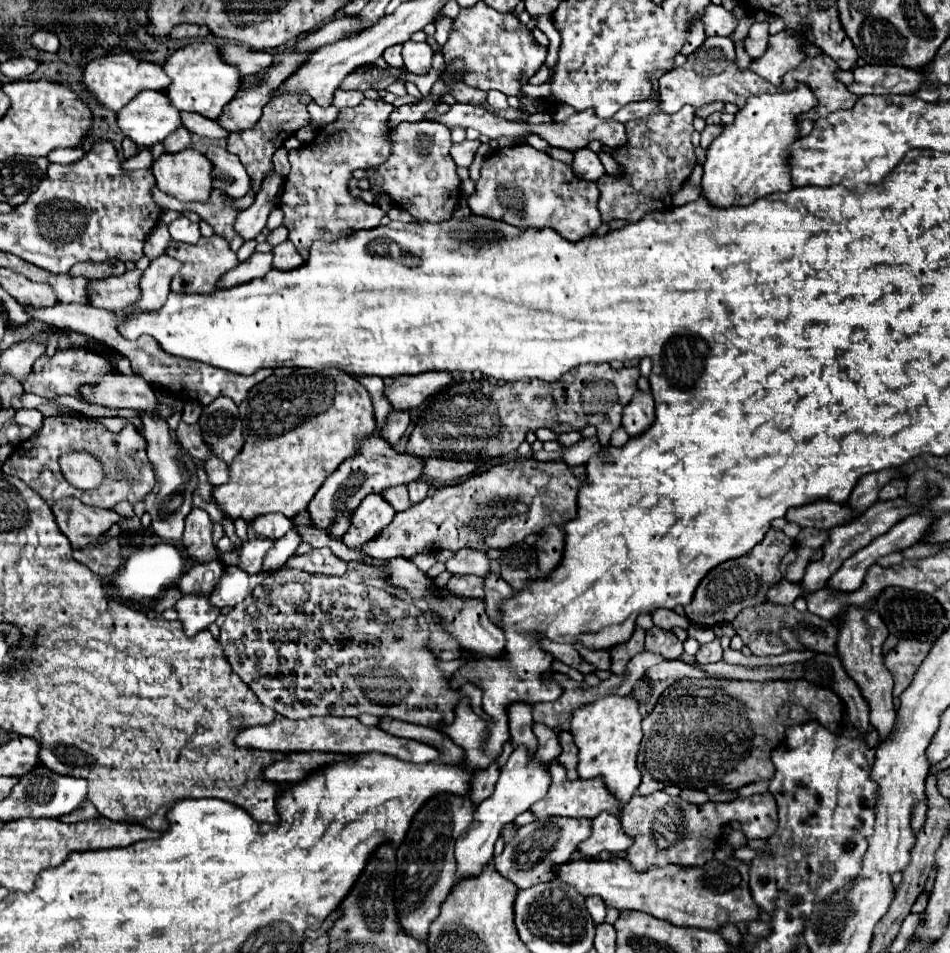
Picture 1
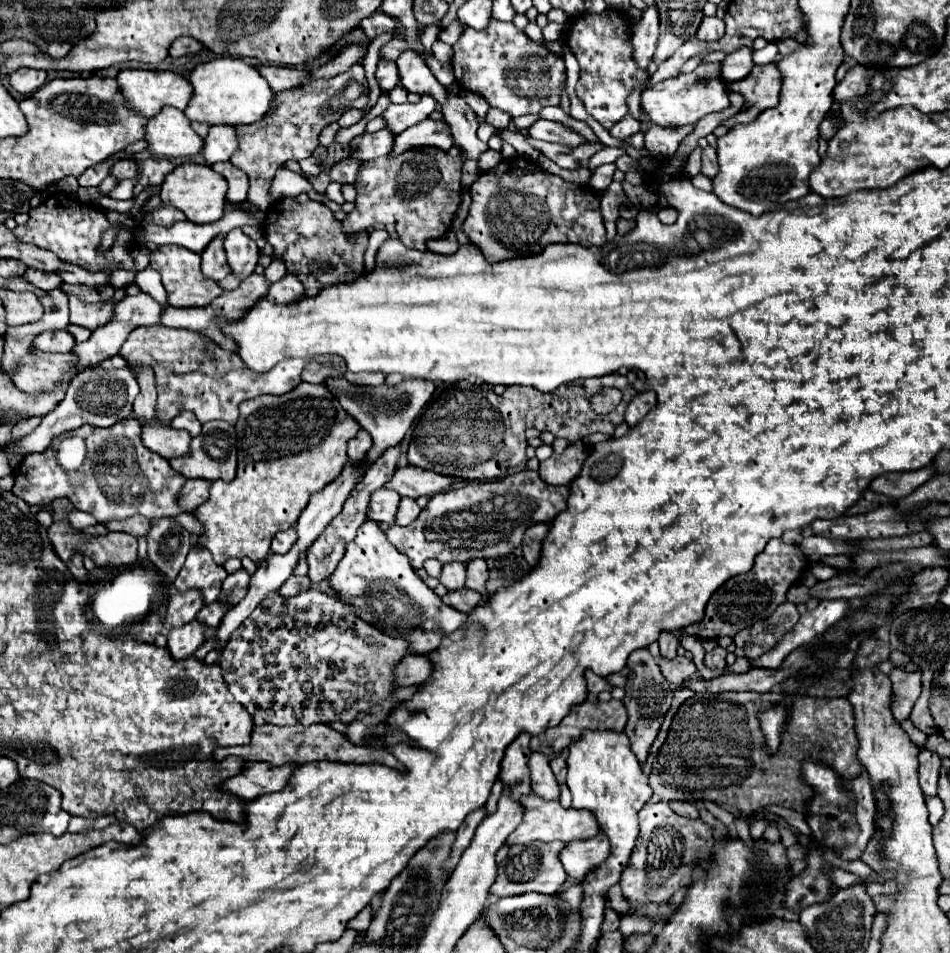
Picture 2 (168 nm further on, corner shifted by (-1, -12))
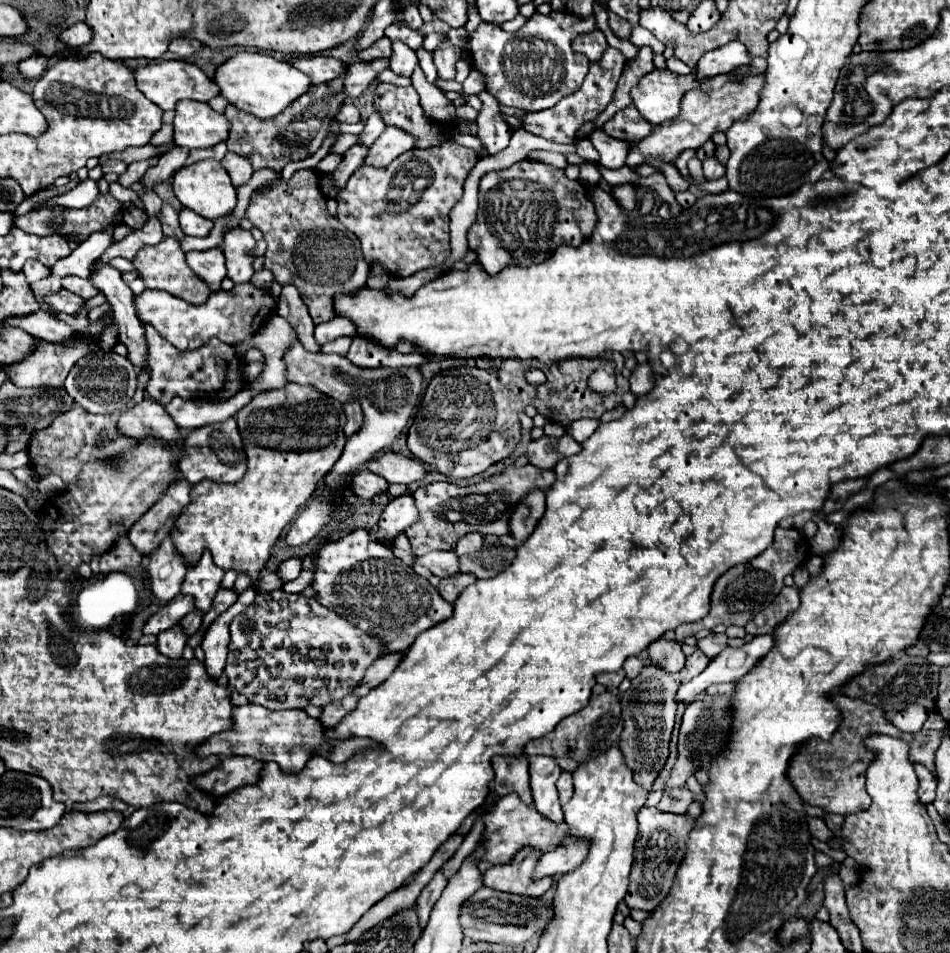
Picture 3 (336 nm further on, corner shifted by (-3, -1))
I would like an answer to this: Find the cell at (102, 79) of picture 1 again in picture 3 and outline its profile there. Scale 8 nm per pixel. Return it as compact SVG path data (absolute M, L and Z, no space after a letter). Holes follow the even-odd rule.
M163 60L163 62L153 62L141 68L133 70L135 84L137 88L151 100L155 102L161 110L173 110L177 100L189 98L189 100L199 100L207 102L213 96L217 96L217 86L207 78L195 64L185 62L185 60Z

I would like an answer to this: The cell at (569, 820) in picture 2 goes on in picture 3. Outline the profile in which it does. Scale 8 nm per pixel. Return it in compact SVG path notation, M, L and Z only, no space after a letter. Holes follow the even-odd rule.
M515 792L503 796L491 808L491 812L483 816L483 820L485 820L483 838L487 840L483 860L489 860L491 864L507 864L509 858L513 858L513 854L523 846L535 846L541 852L553 850L569 836L569 824L567 822L545 820L545 816L541 812L537 812L535 804L525 804L519 798L519 794L515 794Z

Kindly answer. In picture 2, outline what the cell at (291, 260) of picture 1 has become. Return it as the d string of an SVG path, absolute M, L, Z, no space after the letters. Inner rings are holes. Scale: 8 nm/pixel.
M287 273L281 281L273 283L267 295L273 303L297 303L299 297L303 297L303 285L293 273Z

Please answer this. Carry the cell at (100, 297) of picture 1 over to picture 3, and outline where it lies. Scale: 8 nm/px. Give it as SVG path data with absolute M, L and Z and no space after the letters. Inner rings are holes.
M61 290L53 296L49 296L49 304L53 306L55 312L65 312L65 314L75 314L81 312L85 306L85 300L69 290Z

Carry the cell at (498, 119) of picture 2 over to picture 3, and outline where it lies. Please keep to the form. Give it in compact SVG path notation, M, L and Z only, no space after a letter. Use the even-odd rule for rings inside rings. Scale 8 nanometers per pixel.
M481 92L479 98L483 102L483 108L479 110L479 116L475 120L479 124L479 140L493 156L499 150L509 146L511 126L507 124L497 100L493 100L493 96L489 96L489 92Z

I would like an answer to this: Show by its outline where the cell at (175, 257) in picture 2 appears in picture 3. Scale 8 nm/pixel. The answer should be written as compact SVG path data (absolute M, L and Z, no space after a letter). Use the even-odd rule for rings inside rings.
M165 236L159 244L155 246L143 246L139 250L139 254L135 256L135 266L137 266L137 272L141 278L145 278L145 284L147 288L157 288L157 290L165 290L189 304L203 304L209 294L211 294L211 288L207 286L207 282L203 278L199 278L187 264L185 260L185 252L181 248L181 240L177 238L171 238L171 236Z

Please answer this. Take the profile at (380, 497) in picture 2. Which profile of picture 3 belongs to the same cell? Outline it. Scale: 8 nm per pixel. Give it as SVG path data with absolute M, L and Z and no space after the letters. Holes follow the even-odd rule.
M361 468L361 472L347 482L347 486L351 486L355 490L355 494L363 500L373 500L377 494L389 492L389 484L367 468Z

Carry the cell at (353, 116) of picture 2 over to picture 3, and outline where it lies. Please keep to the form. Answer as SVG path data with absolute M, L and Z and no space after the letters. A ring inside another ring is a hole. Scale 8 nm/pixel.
M345 102L337 114L337 120L339 122L359 122L359 110L355 104L349 104Z

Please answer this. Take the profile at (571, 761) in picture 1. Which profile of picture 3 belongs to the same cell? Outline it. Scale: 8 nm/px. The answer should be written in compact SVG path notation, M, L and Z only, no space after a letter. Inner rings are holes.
M563 770L559 780L557 780L557 790L559 790L559 800L561 800L561 806L565 806L569 802L569 798L573 796L573 776L571 772Z

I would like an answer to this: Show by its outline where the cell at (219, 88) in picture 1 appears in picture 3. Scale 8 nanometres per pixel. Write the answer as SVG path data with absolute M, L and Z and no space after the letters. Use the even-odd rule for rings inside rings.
M237 52L233 58L219 64L215 68L213 82L219 86L219 94L225 100L229 100L229 104L257 118L277 116L295 98L305 94L307 88L311 86L309 76L295 70L289 62L275 60L273 56L265 56L265 54L251 54L251 52Z

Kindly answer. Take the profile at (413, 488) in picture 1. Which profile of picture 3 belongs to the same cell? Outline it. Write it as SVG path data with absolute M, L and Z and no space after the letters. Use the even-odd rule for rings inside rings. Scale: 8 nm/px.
M411 494L397 496L385 506L379 518L377 538L383 542L389 542L393 536L401 534L407 526L411 526L415 520L417 520L417 506L413 496Z

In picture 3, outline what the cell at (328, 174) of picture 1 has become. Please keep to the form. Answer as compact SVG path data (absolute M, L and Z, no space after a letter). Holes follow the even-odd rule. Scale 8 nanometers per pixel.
M297 170L289 182L275 180L267 190L257 190L245 214L253 226L263 232L269 244L265 268L273 272L279 284L289 282L299 288L315 324L333 318L333 296L337 292L355 292L363 288L369 274L369 264L361 254L357 236L327 214L325 202L317 174L313 170Z

